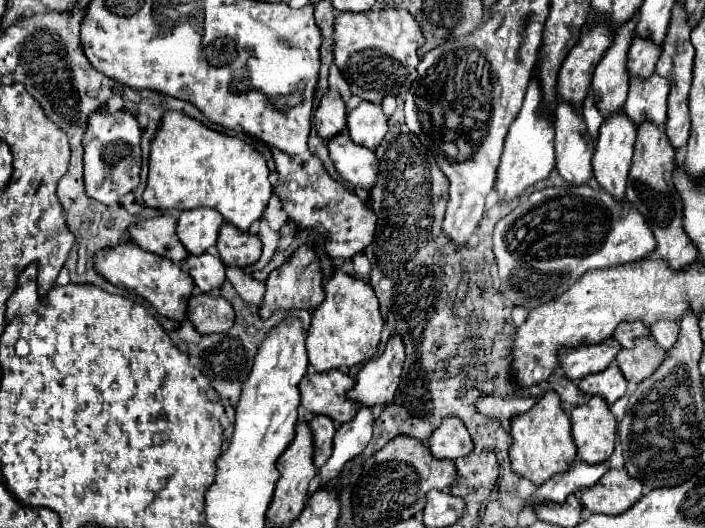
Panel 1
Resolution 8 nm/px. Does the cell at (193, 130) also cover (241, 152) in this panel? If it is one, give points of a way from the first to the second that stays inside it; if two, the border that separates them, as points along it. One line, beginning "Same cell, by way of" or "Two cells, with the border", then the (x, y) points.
Same cell, by way of (215, 147)

